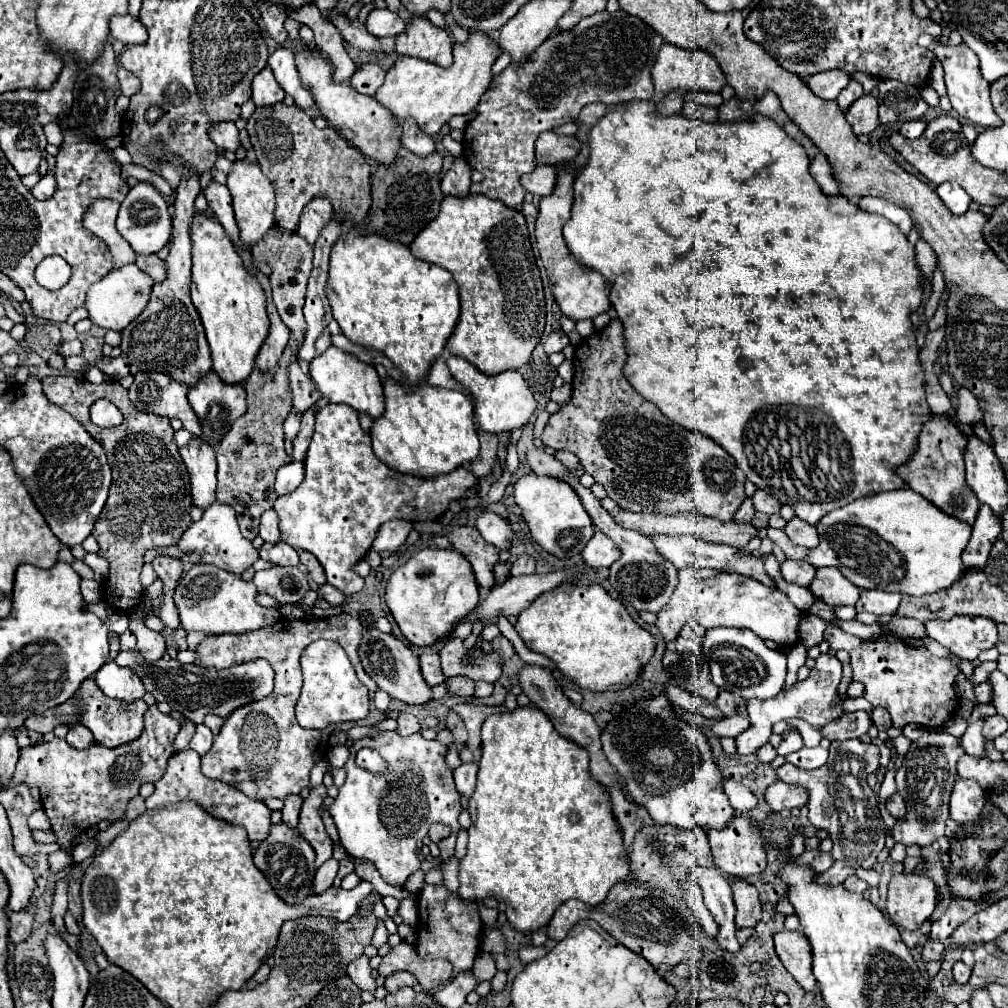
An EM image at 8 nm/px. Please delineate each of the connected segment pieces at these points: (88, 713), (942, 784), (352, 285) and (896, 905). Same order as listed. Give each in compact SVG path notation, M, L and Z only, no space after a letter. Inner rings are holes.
M88 679L80 687L80 691L76 695L82 695L80 703L84 705L84 713L80 717L80 723L86 725L92 731L96 743L100 743L104 747L118 747L118 745L124 745L128 741L134 741L142 733L142 729L144 729L144 713L148 709L148 705L142 699L136 701L136 703L112 701L110 697L104 697L104 693L100 693L98 685L92 679Z
M942 729L924 731L920 739L912 741L908 753L902 759L902 767L896 771L898 793L908 805L908 815L904 821L892 829L892 837L904 845L926 847L944 835L948 819L948 799L952 785L956 781L956 763L964 755L960 739L948 735Z
M360 229L340 235L332 245L326 293L342 333L354 343L382 351L406 375L406 385L410 387L418 385L426 377L432 361L442 355L460 315L460 295L452 273L414 257L410 249L398 241Z
M900 873L890 879L886 911L890 921L904 929L918 929L936 907L936 885L916 873Z

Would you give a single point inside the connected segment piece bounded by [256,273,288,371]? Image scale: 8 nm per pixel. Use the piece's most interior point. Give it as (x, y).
(272, 348)

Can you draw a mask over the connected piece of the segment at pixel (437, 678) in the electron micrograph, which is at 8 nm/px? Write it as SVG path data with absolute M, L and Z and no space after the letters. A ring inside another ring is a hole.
M434 651L422 653L422 655L420 655L420 667L422 667L424 679L428 681L430 687L440 685L440 683L446 681L446 677L444 677L444 673L442 673L442 667L440 667L440 657L438 657L438 653L434 653Z

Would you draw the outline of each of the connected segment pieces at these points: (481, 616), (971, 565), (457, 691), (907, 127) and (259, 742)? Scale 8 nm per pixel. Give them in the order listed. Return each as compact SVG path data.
M558 569L546 575L524 575L524 577L510 577L504 585L494 587L486 599L482 599L464 621L476 623L476 621L492 621L498 617L518 615L526 609L538 595L554 589L562 581L572 581L572 571Z
M980 505L978 517L974 521L972 537L962 553L962 561L968 569L982 569L986 565L992 541L996 541L1000 531L1002 531L1000 517L996 517L992 509L988 509L988 505Z
M458 675L458 677L448 679L446 683L448 683L450 693L454 693L454 695L460 695L460 697L472 697L474 695L474 691L472 691L472 679L470 677Z
M908 121L908 123L902 123L900 127L900 133L906 137L906 139L918 139L926 129L926 123L924 121Z
M340 613L330 617L330 623L320 629L318 621L278 621L272 627L256 629L250 633L240 635L214 635L204 639L198 645L198 659L196 665L202 667L216 667L224 669L230 665L238 665L252 659L266 659L274 673L276 673L276 687L270 697L264 701L244 705L236 709L226 721L222 731L214 737L212 749L202 755L202 773L210 779L224 781L246 797L254 801L266 801L268 797L286 799L288 795L300 793L304 787L310 785L310 771L312 767L326 757L328 751L328 731L308 731L302 729L294 717L294 705L298 701L302 689L302 669L300 655L302 649L308 647L316 639L332 639L344 647L348 653L358 679L368 687L370 698L370 714L365 719L356 722L358 726L373 725L385 718L385 714L374 707L374 691L376 683L366 675L360 665L358 647L362 639L362 623L348 613Z

